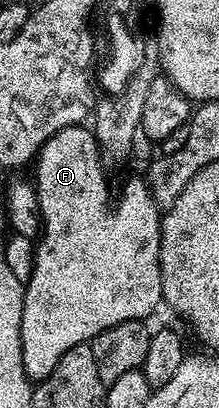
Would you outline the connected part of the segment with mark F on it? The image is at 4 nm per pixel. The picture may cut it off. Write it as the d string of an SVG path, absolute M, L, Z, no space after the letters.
M84 125L68 126L53 134L41 145L41 152L35 159L37 166L37 178L35 185L37 188L37 197L35 199L36 209L39 211L42 220L41 235L36 243L35 268L31 272L31 280L24 283L25 288L25 320L21 323L21 351L23 352L23 372L29 377L30 383L36 384L43 377L41 362L45 368L52 368L59 364L59 360L71 348L83 346L92 343L99 332L111 328L124 322L135 322L138 320L148 319L148 314L158 305L162 305L161 297L161 219L162 211L149 193L149 183L144 177L133 178L121 190L121 199L118 200L117 206L109 206L109 182L105 176L105 168L102 159L101 150L97 144L96 136L92 129Z

